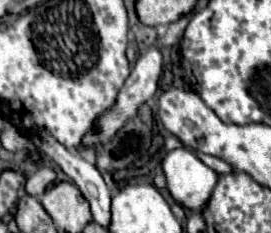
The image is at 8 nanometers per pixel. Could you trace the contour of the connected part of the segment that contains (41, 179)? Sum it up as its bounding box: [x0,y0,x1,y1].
[25,168,57,198]

